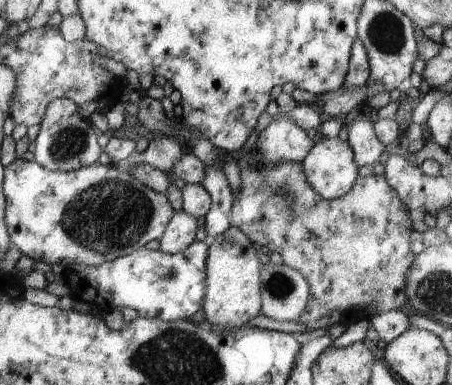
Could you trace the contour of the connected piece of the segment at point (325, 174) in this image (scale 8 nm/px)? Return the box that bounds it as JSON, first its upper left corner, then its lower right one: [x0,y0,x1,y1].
[301,139,359,200]

